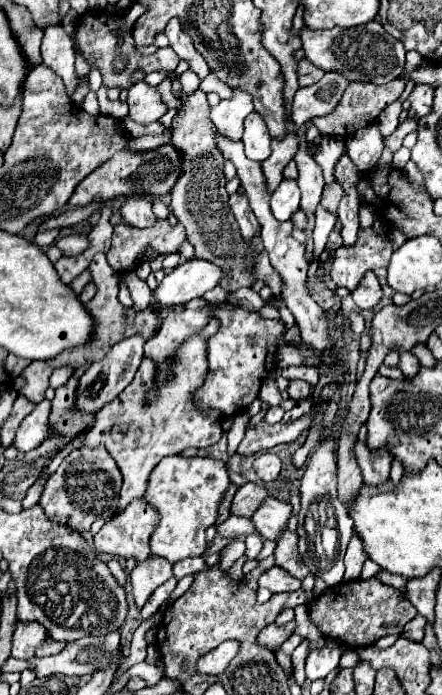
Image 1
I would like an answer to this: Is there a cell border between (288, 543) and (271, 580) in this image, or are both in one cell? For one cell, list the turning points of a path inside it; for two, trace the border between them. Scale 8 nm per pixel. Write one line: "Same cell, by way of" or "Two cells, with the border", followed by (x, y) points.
Two cells, with the border (275, 564), (278, 565), (278, 567), (284, 569), (284, 571), (287, 571), (290, 575), (293, 575), (296, 579), (301, 580)

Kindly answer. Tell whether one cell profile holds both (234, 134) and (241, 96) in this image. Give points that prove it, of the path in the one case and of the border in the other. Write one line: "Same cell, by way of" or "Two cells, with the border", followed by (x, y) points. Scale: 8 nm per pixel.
Same cell, by way of (232, 115)

